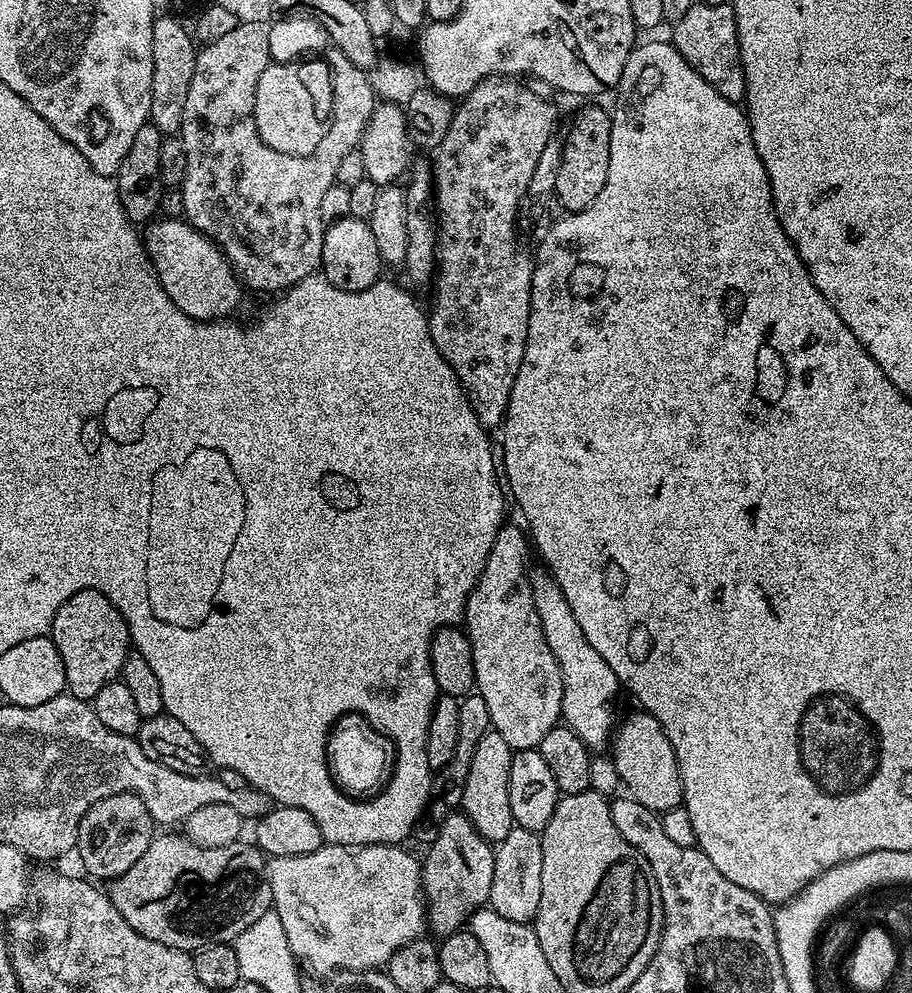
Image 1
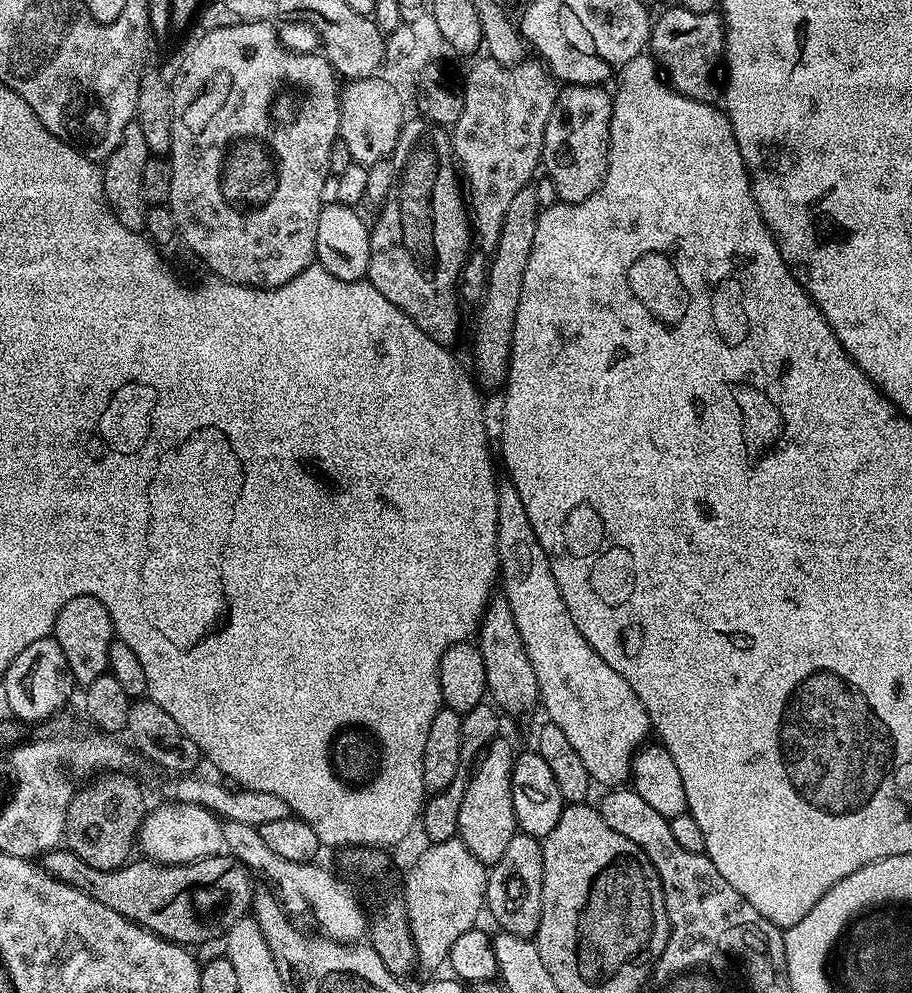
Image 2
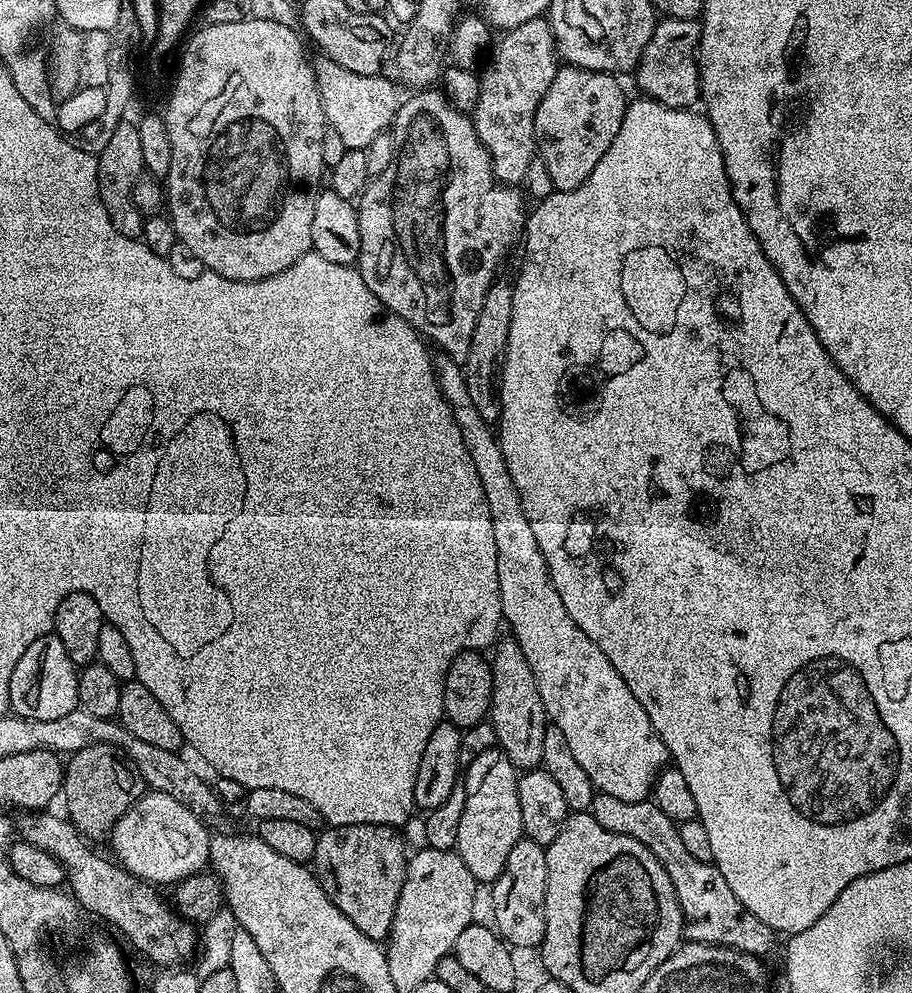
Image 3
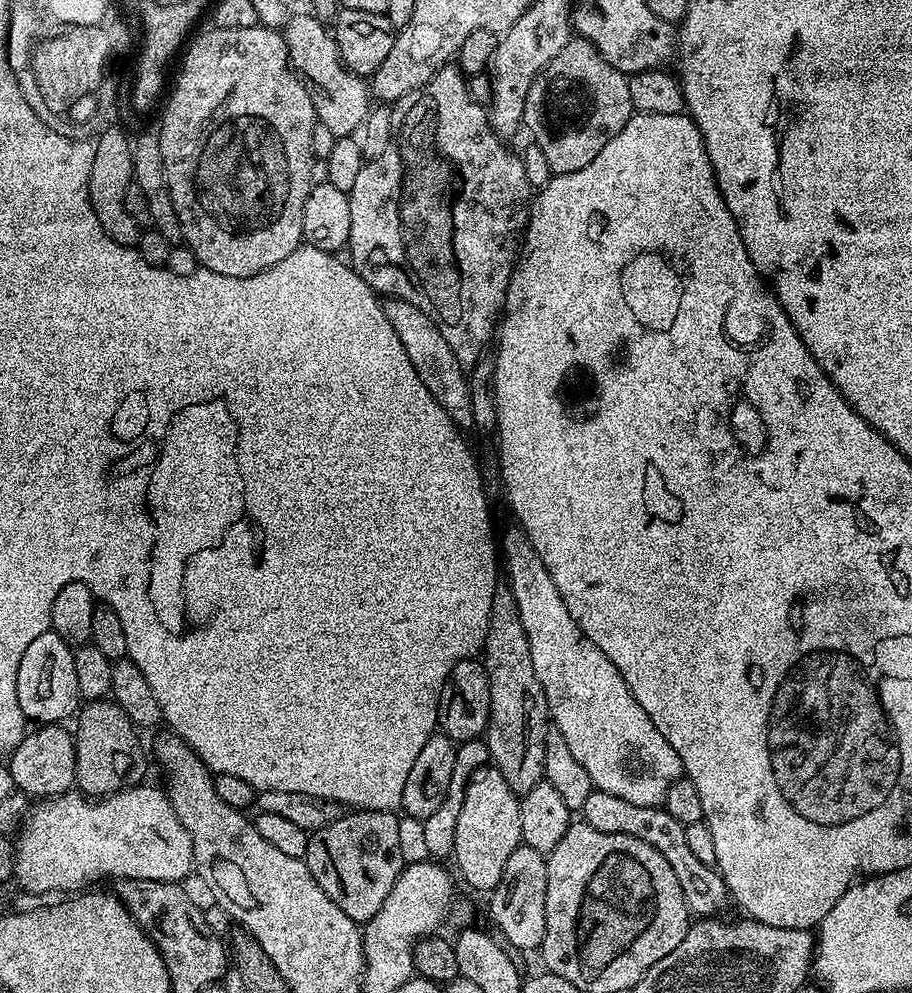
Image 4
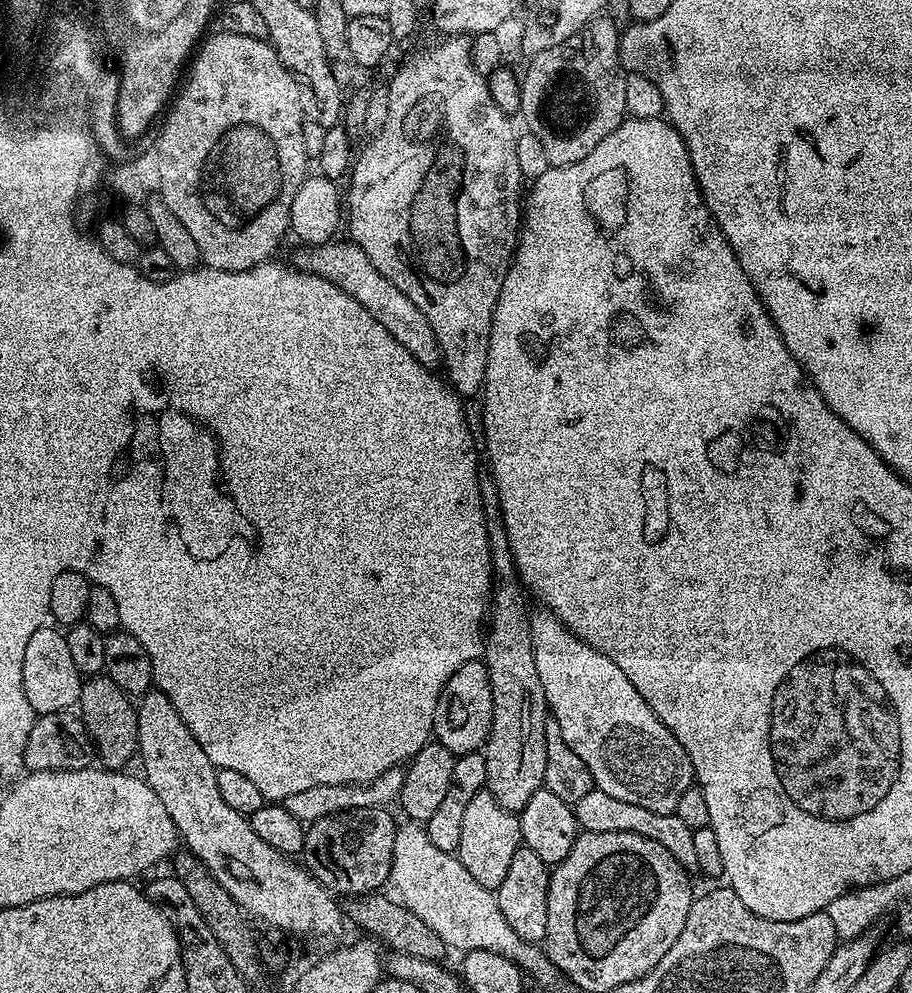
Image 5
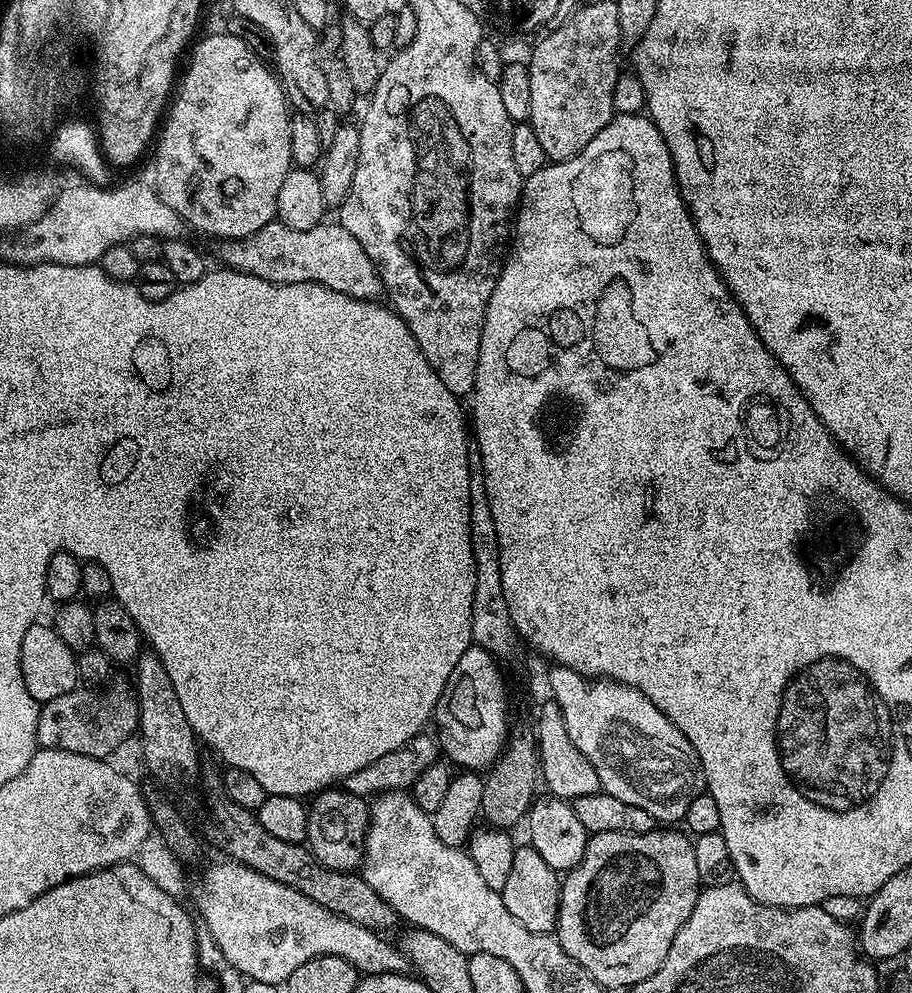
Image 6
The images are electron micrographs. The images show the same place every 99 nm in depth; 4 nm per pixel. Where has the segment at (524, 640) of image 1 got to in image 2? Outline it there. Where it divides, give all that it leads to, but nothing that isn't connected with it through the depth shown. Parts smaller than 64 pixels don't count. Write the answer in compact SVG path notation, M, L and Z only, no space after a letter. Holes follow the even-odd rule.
M502 598L489 600L487 608L484 609L478 629L478 647L486 670L487 695L491 703L501 713L509 712L512 716L520 716L532 707L537 707L540 691L534 676L534 666L530 664L530 658L526 654L522 634L518 634L514 614L510 614L510 606Z

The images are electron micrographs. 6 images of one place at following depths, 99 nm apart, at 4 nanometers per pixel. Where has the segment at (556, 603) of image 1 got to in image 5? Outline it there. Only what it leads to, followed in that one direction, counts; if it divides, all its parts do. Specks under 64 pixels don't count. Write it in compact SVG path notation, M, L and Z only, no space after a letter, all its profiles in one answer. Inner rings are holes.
M336 238L327 244L317 244L300 250L304 252L297 254L295 267L299 271L312 272L316 276L326 278L326 282L350 294L354 302L361 304L379 324L386 326L386 330L394 334L394 338L398 338L402 346L406 346L406 350L410 350L410 354L414 354L414 358L423 368L435 369L435 364L437 367L442 357L438 338L430 322L426 322L426 314L422 314L422 310L418 310L418 306L414 306L414 302L410 302L410 298L406 298L406 294L402 294L402 290L398 290L398 286L394 286L390 278L382 278L382 274L374 270L374 262L366 258L366 254L357 244L348 238L340 239ZM539 611L531 613L530 622L534 666L538 666L538 678L542 678L548 711L558 722L558 730L566 746L570 746L570 750L586 762L593 785L606 794L622 798L625 802L634 802L637 806L646 806L646 810L654 810L658 814L675 812L682 794L686 794L686 790L694 784L692 763L678 738L662 726L658 714L650 710L646 698L634 690L634 682L630 682L630 678L626 678L626 674L622 674L610 658L579 640L552 612Z

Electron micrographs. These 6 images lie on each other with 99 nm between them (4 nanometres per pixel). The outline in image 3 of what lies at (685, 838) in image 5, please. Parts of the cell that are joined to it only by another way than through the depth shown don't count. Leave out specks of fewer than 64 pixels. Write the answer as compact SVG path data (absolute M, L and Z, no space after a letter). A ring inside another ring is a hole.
M597 792L590 811L598 826L614 834L634 838L634 842L642 842L642 846L646 846L646 850L650 850L650 854L662 862L666 874L670 874L678 906L684 915L684 936L691 943L721 944L727 948L737 948L739 952L750 952L753 956L767 957L774 939L772 928L744 909L715 864L698 862L698 858L686 851L678 825L666 818L666 814L662 814L651 799L622 802L622 798L614 798L614 794Z

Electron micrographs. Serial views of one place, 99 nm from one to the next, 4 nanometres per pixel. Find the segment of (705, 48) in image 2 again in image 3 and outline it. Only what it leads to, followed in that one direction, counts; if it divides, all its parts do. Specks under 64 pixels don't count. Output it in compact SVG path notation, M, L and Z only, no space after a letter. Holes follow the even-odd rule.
M663 17L657 21L654 34L634 70L636 84L647 99L672 109L691 109L697 105L700 97L700 25L699 21L690 19Z

